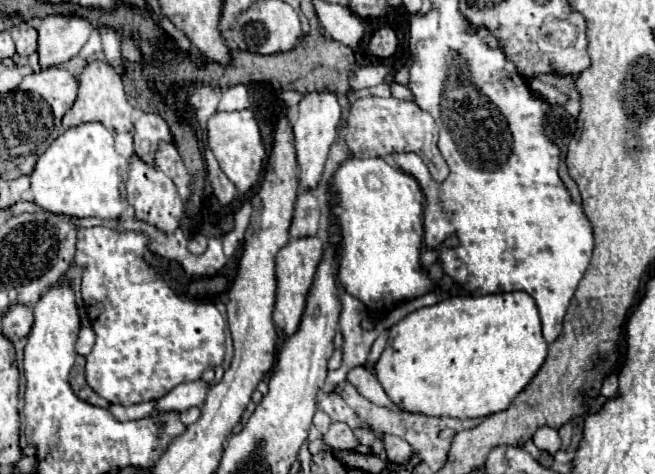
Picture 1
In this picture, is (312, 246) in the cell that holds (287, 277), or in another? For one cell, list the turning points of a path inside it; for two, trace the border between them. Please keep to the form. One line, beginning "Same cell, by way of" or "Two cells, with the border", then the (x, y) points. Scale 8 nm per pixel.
Same cell, by way of (293, 247)

